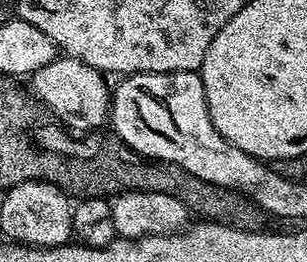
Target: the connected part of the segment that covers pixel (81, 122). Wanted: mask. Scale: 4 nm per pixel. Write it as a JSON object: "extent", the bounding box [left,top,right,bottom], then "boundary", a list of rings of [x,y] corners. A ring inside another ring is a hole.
{"extent":[28,55,112,135],"boundary":[[[60,55],[52,63],[48,63],[48,67],[40,67],[40,71],[33,73],[28,85],[31,85],[29,88],[33,96],[41,101],[67,130],[86,135],[91,131],[101,130],[101,125],[107,124],[112,89],[109,84],[106,86],[106,81],[107,78],[99,69],[80,63],[80,59]]]}

